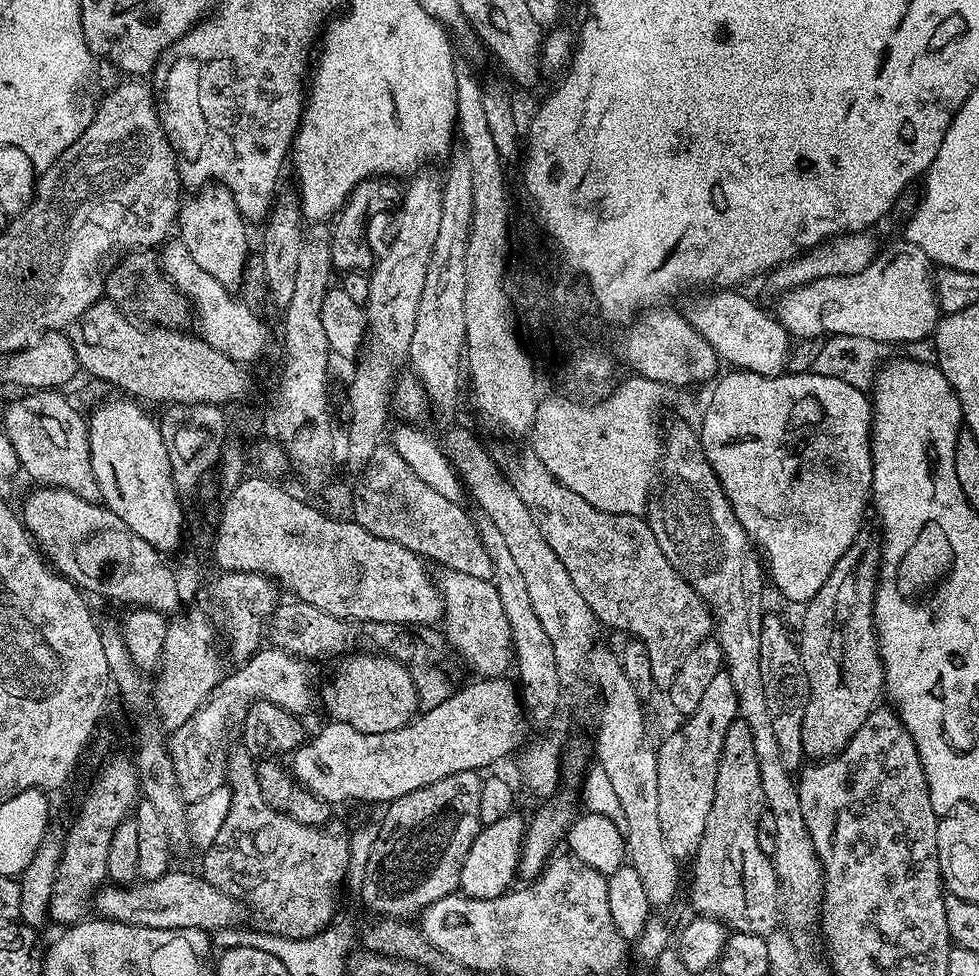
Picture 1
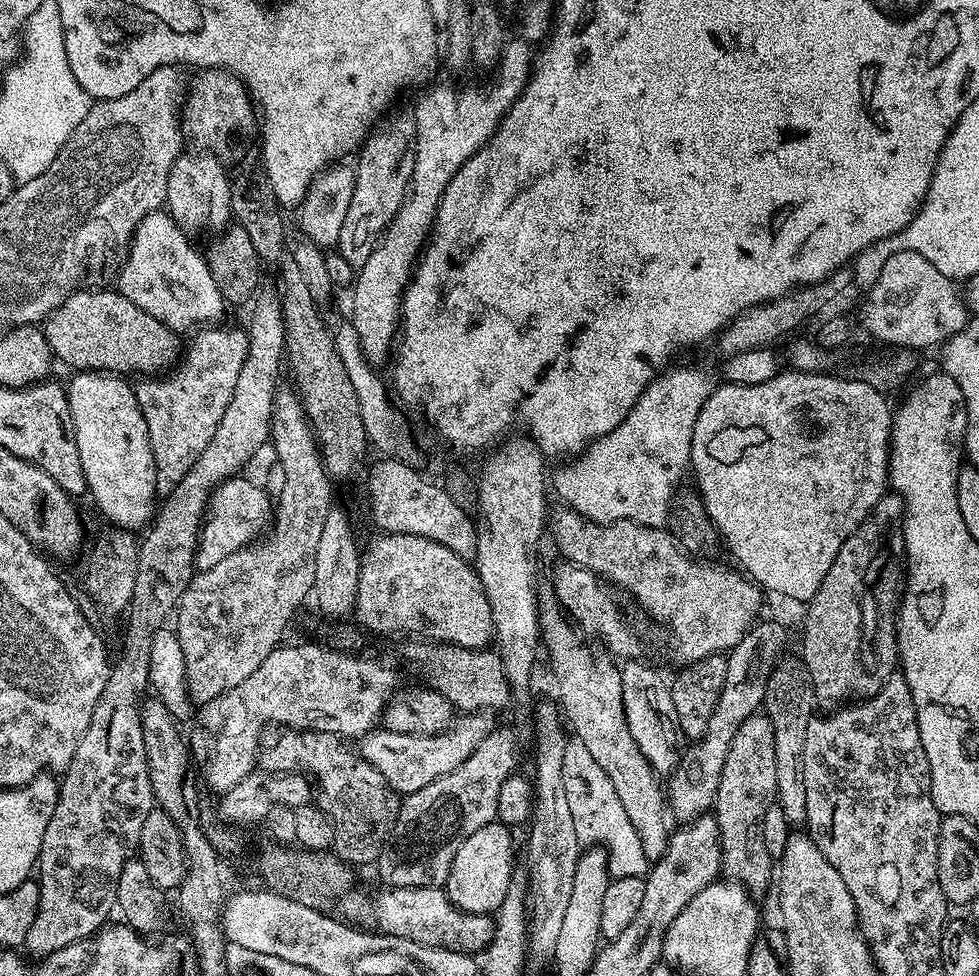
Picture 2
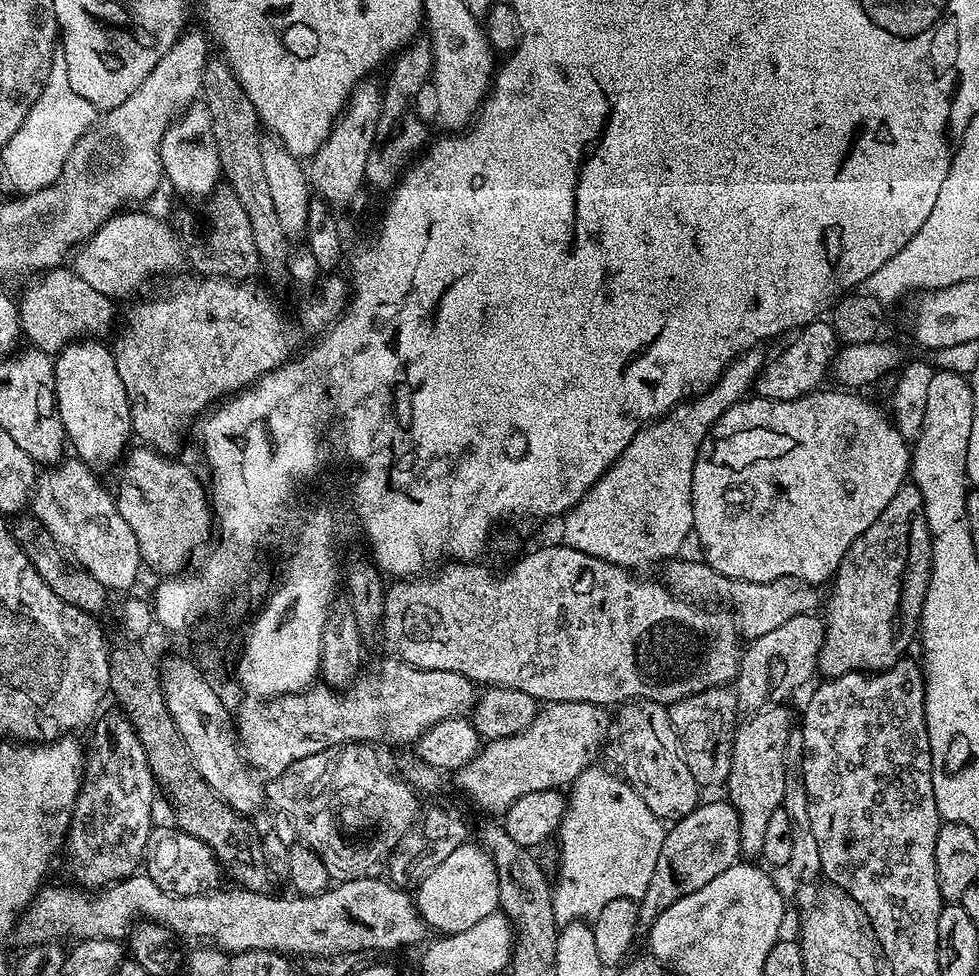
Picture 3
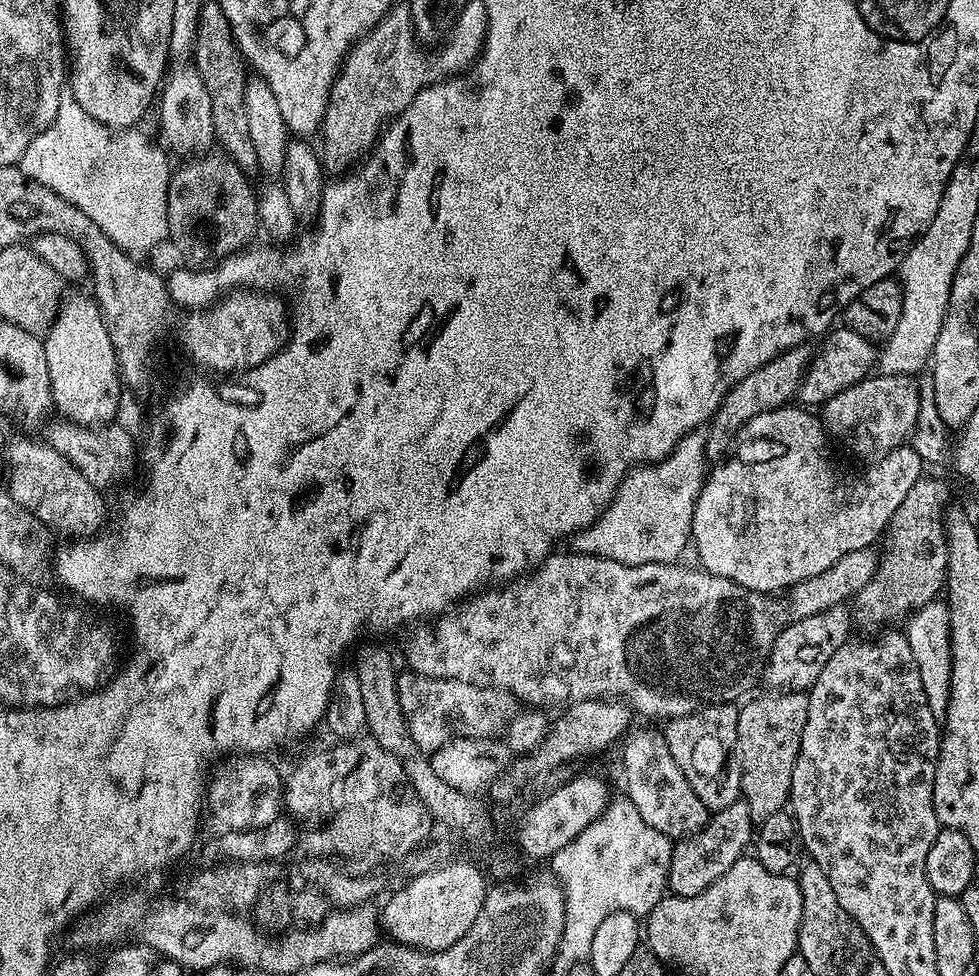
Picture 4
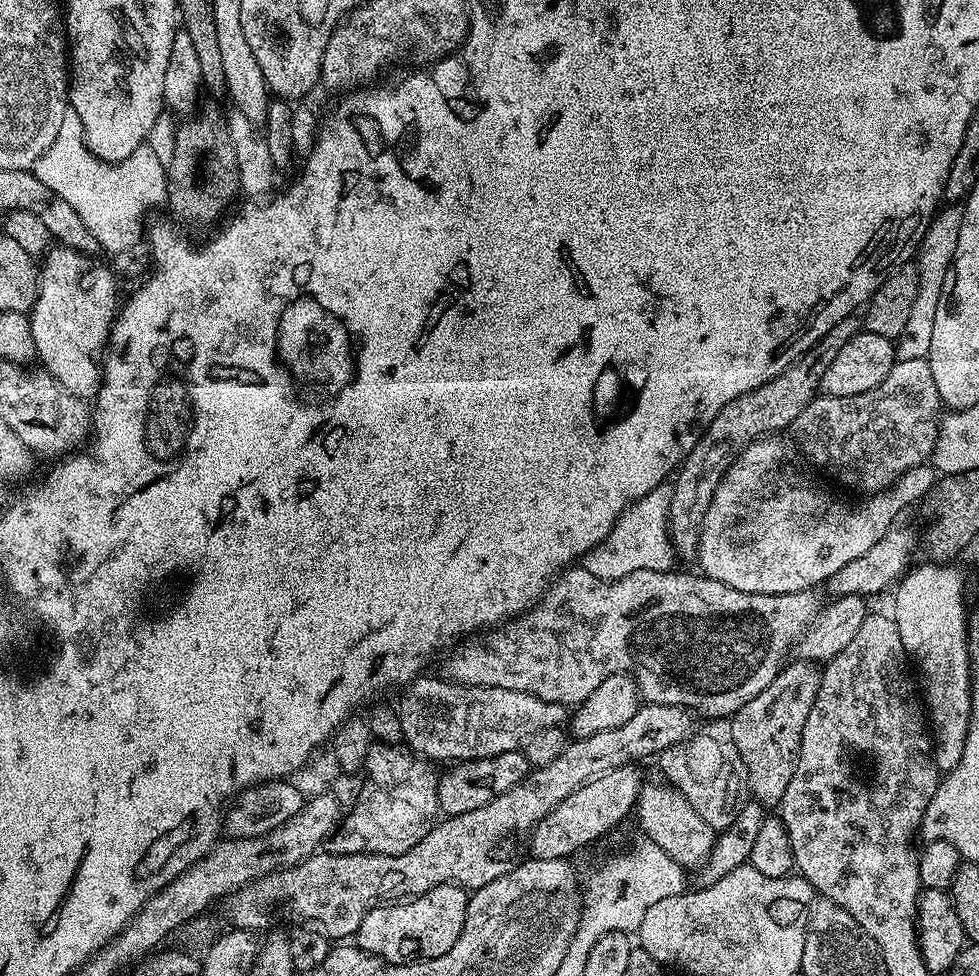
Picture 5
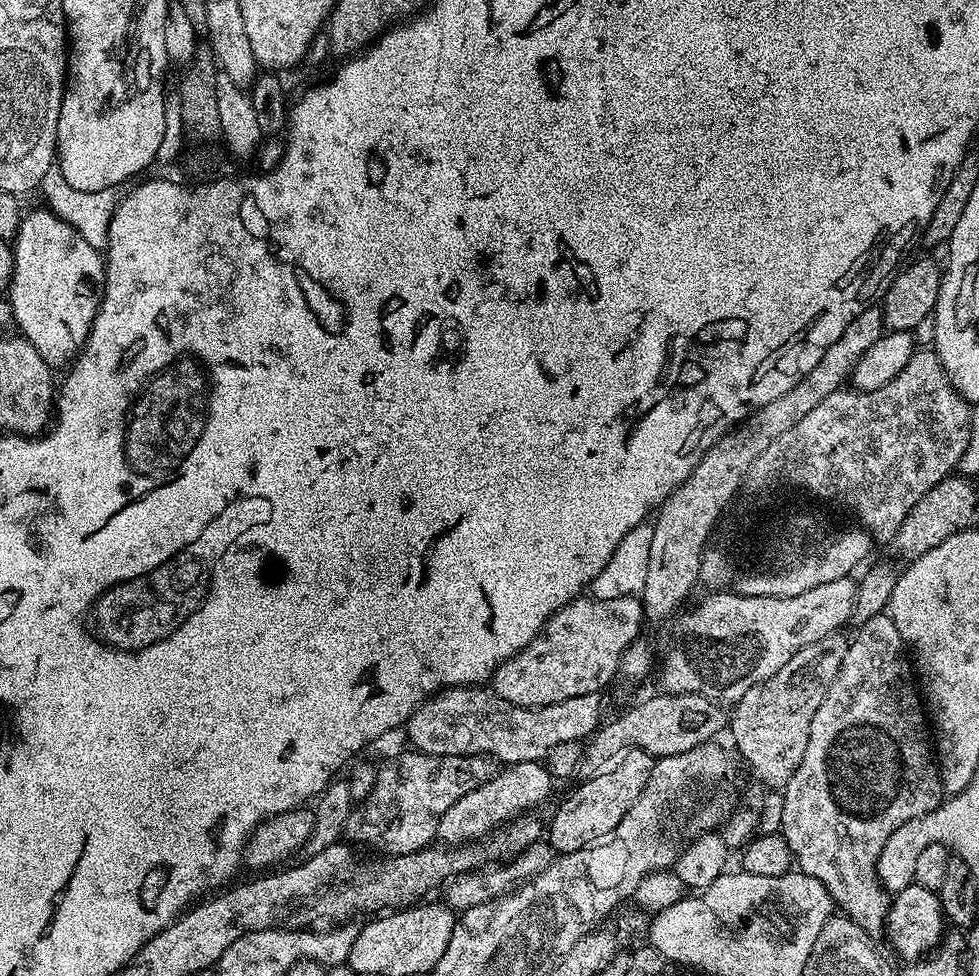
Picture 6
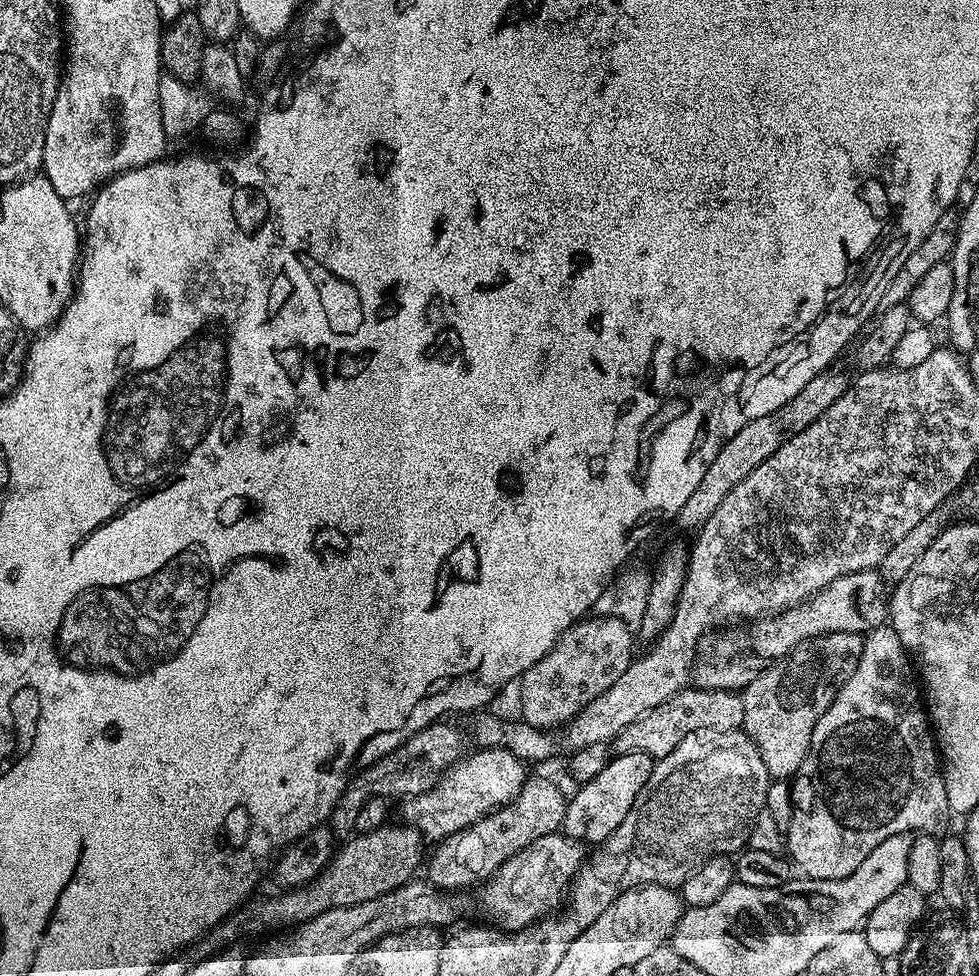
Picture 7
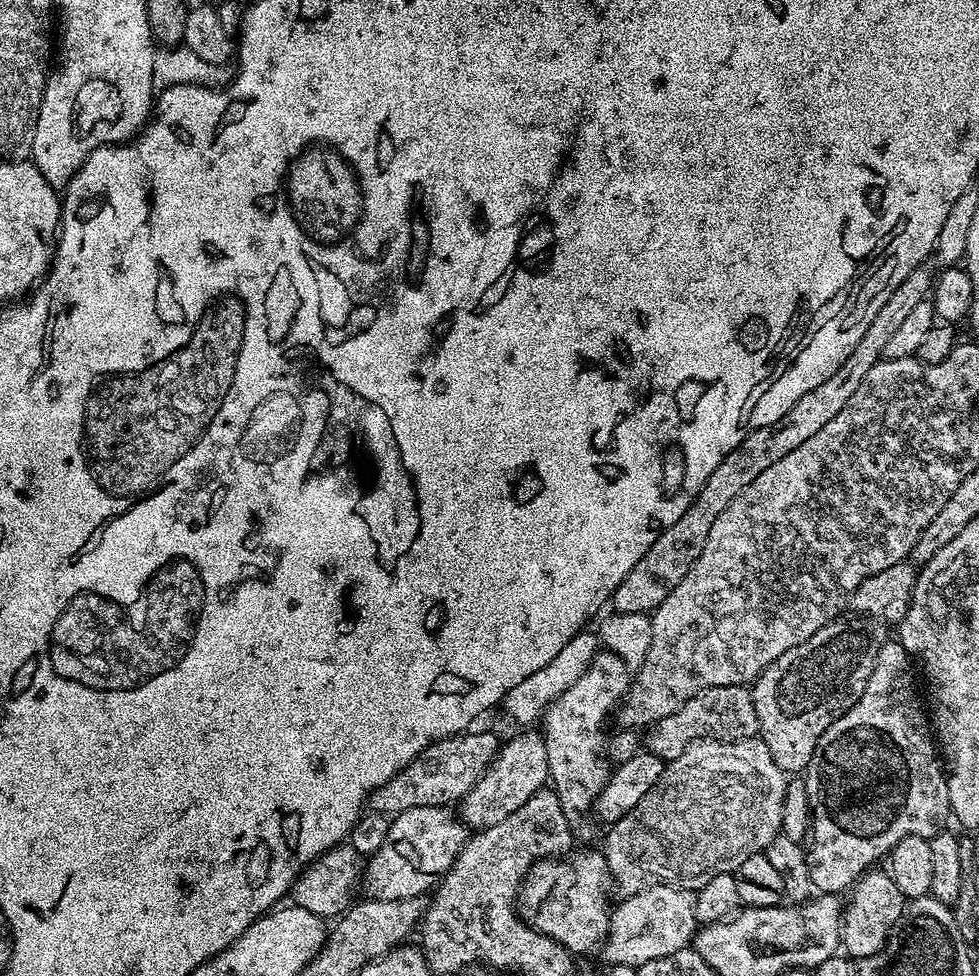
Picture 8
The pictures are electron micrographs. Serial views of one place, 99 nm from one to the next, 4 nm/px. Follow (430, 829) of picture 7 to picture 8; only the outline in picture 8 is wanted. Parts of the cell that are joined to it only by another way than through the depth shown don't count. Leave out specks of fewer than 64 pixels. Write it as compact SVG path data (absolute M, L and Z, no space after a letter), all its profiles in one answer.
M524 730L521 736L512 741L501 743L492 765L482 774L482 778L459 801L458 815L469 829L483 830L490 826L498 826L505 818L510 818L514 810L530 802L536 792L541 791L549 783L548 758L546 742L543 735L536 730Z

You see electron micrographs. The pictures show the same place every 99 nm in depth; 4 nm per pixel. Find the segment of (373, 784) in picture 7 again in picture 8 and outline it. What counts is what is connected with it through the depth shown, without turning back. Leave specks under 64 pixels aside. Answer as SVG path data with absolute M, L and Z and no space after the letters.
M465 730L458 736L447 736L444 740L434 740L431 746L414 758L386 786L374 790L368 796L367 807L373 812L395 814L414 810L418 806L443 808L455 805L474 786L482 774L492 765L502 743L492 732Z

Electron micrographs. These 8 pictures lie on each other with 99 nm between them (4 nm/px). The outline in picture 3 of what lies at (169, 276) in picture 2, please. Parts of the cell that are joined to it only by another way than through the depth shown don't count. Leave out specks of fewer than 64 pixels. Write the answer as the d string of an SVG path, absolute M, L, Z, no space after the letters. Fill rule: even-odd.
M128 210L111 216L92 237L85 240L71 253L70 267L82 282L94 286L98 294L113 298L135 297L140 287L151 276L164 276L172 272L186 257L171 223L153 216L147 210ZM132 212L132 213L131 213ZM168 223L168 224L164 224Z

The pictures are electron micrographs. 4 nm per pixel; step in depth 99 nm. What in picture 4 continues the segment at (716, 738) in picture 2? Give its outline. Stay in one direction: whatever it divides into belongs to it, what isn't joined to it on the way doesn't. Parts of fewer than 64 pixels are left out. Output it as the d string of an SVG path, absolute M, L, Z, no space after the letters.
M842 604L834 606L830 610L822 610L822 614L810 614L810 618L802 618L801 620L792 620L791 622L785 623L783 627L781 627L778 635L776 635L776 641L768 655L768 662L764 665L764 671L762 673L763 683L768 683L769 685L767 687L772 690L788 690L791 688L796 690L807 690L811 688L814 681L818 678L818 674L822 674L822 666L826 666L826 662L830 662L832 655L834 655L843 644L848 643L850 639L850 633L848 633L848 631L850 631L851 628L854 628L853 617L850 615L849 609Z

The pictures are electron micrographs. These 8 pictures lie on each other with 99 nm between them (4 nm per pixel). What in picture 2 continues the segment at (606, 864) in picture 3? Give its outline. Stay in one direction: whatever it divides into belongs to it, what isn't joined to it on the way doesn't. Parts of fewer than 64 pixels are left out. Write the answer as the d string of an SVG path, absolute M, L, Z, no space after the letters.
M573 736L569 737L565 744L562 781L580 844L606 850L609 858L608 870L613 879L643 877L649 869L650 861L642 850L638 834L631 825L630 818L627 817L609 776L603 773L598 762L591 757L590 750L583 746L580 739Z

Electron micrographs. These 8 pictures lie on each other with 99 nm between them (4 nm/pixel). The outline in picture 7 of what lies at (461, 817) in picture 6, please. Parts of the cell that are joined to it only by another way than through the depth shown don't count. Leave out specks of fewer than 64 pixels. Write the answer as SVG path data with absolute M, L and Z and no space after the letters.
M535 776L525 780L520 793L506 807L483 816L470 827L439 841L435 845L436 853L433 856L431 853L426 860L427 883L441 890L475 889L483 885L493 872L500 869L502 862L506 862L518 849L530 846L534 838L561 831L566 796L560 793L560 788L554 781L547 780L544 776Z

